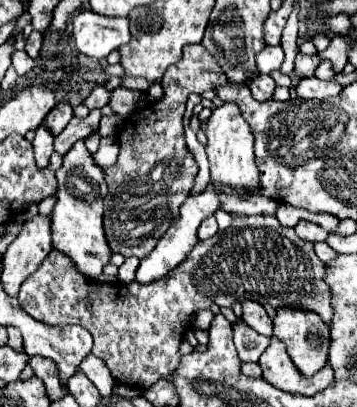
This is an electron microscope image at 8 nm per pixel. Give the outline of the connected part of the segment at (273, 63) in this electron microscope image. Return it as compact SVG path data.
M266 45L266 47L256 55L256 67L258 67L260 73L272 73L272 71L280 69L282 61L284 61L284 51L282 51L280 45L276 45L276 47Z

